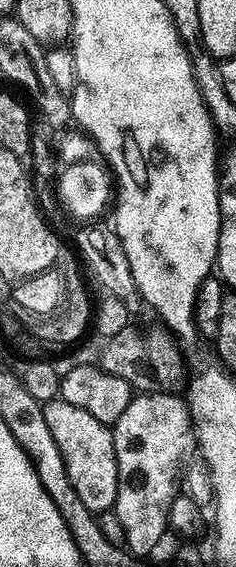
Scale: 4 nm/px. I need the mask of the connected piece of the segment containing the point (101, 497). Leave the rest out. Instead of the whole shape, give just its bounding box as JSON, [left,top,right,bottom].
[43,398,119,513]

